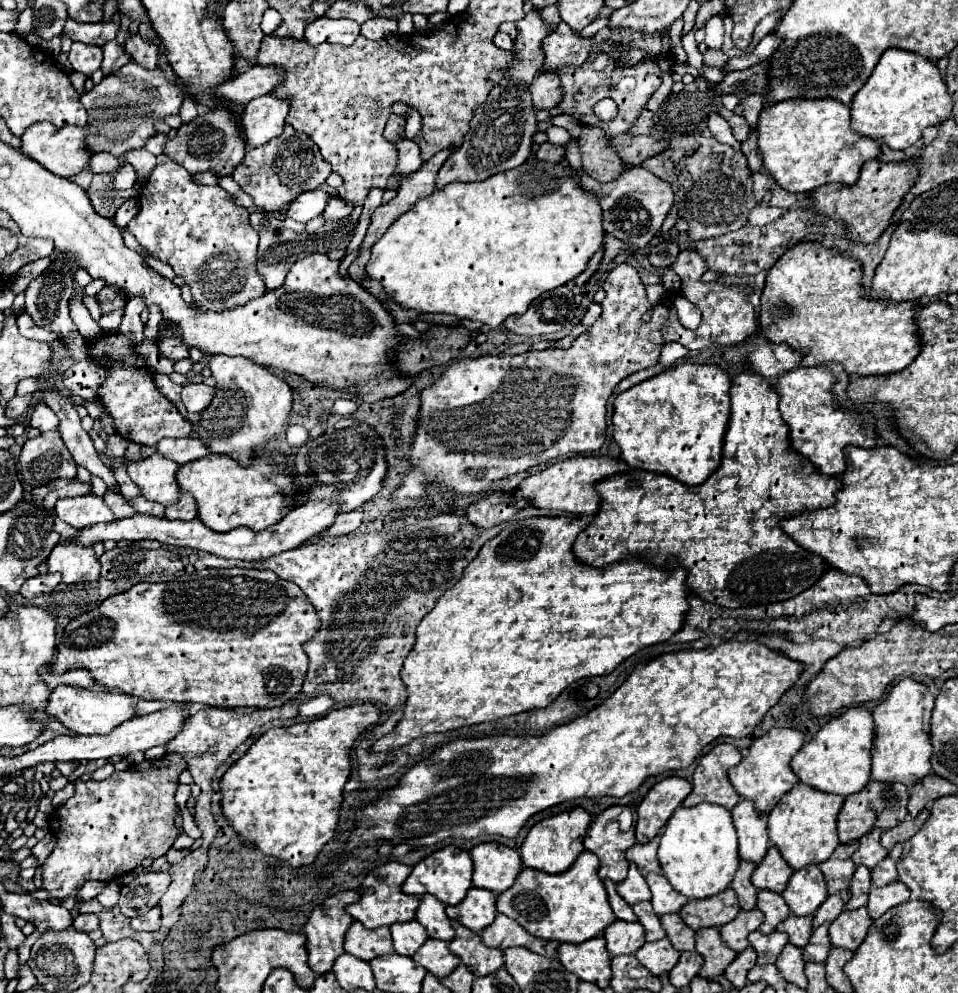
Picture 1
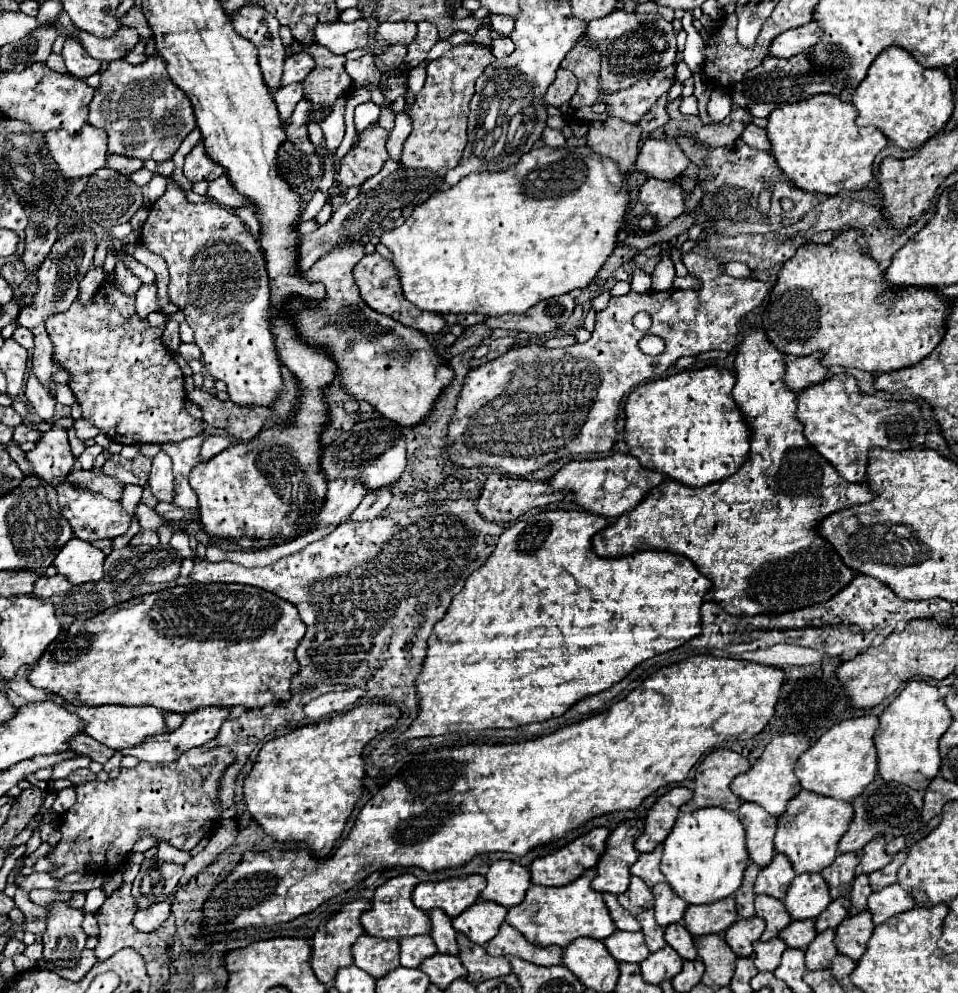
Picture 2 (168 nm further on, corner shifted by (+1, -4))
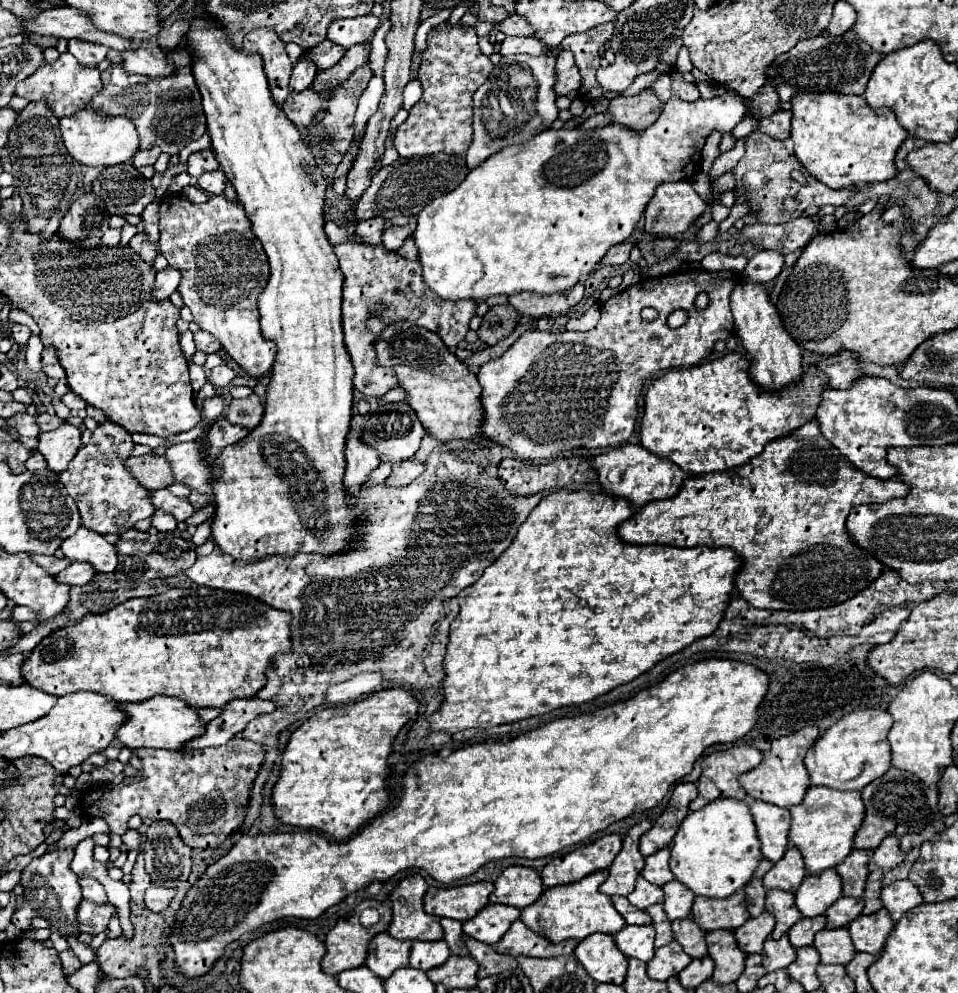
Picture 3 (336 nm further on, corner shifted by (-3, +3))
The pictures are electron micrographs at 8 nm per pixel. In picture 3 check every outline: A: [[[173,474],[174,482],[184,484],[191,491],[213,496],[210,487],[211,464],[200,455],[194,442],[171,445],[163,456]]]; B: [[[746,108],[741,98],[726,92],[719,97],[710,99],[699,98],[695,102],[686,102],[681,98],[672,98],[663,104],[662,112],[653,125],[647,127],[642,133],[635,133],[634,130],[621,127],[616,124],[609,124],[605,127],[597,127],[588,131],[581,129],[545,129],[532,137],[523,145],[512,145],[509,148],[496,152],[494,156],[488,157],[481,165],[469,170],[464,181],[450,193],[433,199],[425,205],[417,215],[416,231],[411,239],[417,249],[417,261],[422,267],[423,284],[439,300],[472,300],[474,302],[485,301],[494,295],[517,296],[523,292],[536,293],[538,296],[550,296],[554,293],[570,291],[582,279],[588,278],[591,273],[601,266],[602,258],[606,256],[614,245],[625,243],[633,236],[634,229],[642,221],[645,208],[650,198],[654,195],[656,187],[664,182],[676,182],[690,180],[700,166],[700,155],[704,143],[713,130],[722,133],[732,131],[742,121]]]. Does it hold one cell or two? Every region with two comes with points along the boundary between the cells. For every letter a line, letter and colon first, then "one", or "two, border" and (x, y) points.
A: one
B: one

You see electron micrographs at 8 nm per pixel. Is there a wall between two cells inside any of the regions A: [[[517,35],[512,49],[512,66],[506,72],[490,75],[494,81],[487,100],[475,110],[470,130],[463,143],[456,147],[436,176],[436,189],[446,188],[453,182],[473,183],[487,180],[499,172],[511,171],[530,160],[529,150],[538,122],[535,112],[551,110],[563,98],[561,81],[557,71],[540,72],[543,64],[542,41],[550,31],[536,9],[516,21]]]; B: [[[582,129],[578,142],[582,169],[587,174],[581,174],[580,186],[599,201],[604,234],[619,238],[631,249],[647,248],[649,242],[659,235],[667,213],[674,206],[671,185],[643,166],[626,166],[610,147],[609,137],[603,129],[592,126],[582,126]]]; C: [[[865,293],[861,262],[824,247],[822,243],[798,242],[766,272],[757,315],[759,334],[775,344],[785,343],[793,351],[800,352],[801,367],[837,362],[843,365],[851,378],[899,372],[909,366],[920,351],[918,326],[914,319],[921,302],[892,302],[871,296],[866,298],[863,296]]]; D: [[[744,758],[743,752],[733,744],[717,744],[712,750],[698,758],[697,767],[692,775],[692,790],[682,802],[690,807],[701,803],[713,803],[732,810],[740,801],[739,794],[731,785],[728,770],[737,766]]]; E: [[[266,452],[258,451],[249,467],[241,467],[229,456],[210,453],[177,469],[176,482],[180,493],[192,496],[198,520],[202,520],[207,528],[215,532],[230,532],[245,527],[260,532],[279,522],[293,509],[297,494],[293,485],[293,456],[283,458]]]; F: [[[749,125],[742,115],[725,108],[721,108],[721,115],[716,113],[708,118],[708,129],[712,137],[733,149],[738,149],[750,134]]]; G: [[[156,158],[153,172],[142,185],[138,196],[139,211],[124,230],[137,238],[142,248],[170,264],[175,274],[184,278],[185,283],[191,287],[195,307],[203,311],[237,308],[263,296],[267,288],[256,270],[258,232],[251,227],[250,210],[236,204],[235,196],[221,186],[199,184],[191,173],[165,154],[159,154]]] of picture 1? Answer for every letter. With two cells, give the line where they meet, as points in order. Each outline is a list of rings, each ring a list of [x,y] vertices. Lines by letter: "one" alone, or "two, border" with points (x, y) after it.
A: two, border (540, 72), (529, 86), (531, 103), (535, 111)
B: two, border (627, 166), (616, 178), (605, 182), (598, 181), (586, 174)
C: one
D: one
E: one
F: two, border (722, 115), (732, 135), (739, 143)
G: one

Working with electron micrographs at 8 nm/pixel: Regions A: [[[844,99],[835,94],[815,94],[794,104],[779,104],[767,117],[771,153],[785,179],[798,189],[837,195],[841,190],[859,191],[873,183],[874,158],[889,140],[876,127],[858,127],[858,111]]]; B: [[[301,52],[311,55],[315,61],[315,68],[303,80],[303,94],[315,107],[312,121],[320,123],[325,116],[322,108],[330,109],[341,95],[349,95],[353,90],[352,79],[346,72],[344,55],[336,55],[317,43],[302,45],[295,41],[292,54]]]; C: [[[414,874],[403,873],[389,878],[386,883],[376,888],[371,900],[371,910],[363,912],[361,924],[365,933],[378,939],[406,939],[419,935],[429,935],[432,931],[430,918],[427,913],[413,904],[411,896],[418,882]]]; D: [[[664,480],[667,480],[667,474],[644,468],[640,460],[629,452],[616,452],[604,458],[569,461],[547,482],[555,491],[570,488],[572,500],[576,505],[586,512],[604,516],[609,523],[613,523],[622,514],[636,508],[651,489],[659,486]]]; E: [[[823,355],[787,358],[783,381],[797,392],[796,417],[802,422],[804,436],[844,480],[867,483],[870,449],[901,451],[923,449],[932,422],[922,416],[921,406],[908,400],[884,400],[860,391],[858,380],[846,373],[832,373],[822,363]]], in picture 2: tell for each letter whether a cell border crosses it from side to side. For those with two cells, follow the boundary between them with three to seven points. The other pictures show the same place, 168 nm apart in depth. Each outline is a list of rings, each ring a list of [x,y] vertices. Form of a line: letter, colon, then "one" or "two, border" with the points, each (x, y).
A: one
B: one
C: one
D: one
E: two, border (832, 373), (827, 379), (808, 386), (797, 393)

